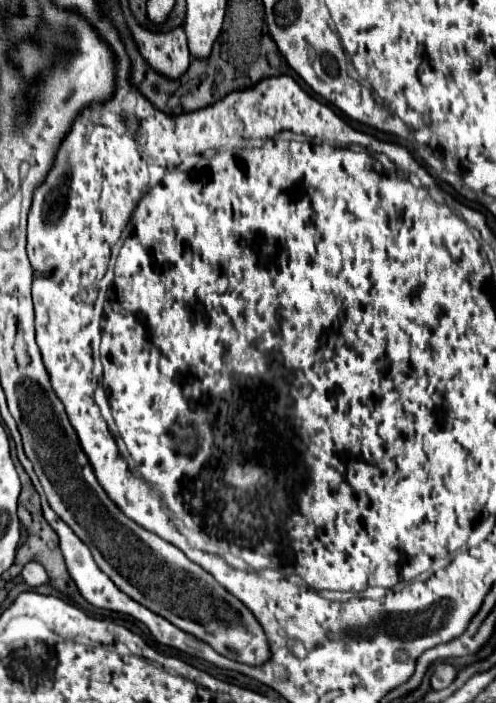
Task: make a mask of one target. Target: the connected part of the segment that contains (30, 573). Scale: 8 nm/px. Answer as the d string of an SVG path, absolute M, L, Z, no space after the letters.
M26 564L22 570L22 578L30 588L38 588L42 584L48 584L48 574L42 568L42 564Z

